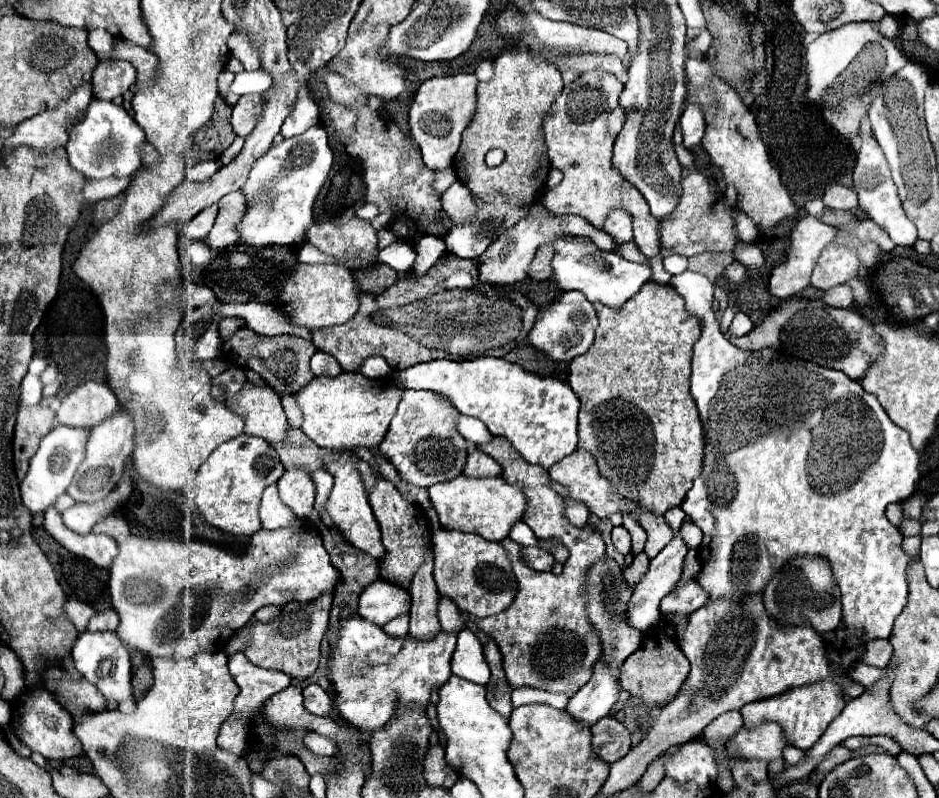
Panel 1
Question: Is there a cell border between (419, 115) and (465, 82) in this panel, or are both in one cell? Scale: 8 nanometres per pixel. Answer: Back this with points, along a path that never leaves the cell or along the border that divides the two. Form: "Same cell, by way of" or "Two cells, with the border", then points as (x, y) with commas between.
Same cell, by way of (418, 113)

